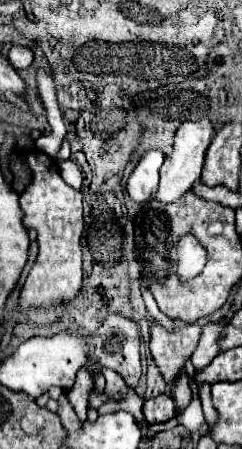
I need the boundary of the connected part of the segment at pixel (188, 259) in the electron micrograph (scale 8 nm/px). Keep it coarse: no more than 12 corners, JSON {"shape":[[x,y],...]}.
{"shape":[[186,233],[178,241],[182,283],[194,279],[206,265],[206,249]]}

